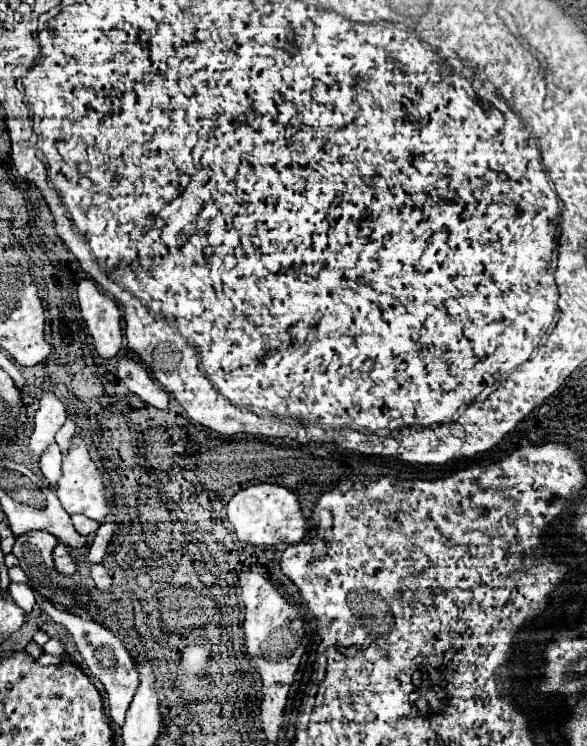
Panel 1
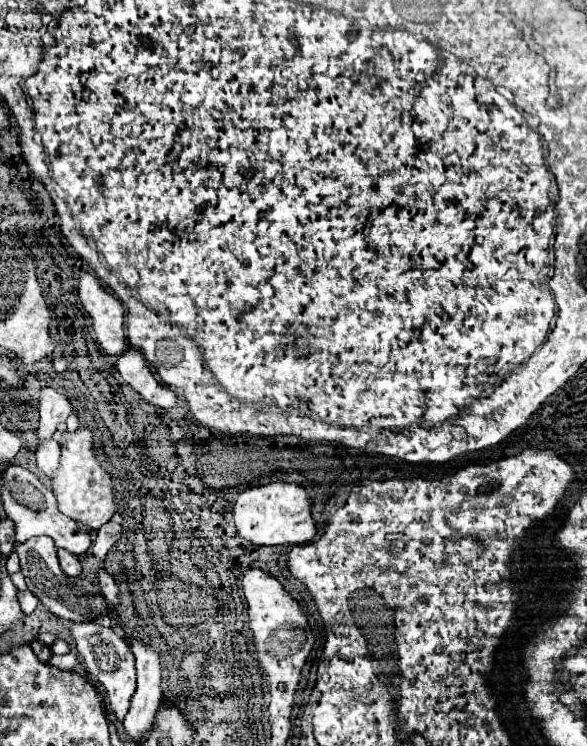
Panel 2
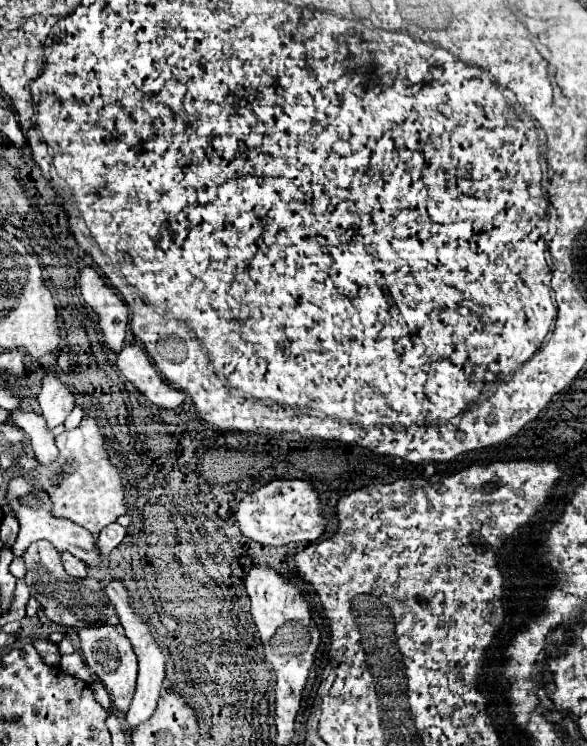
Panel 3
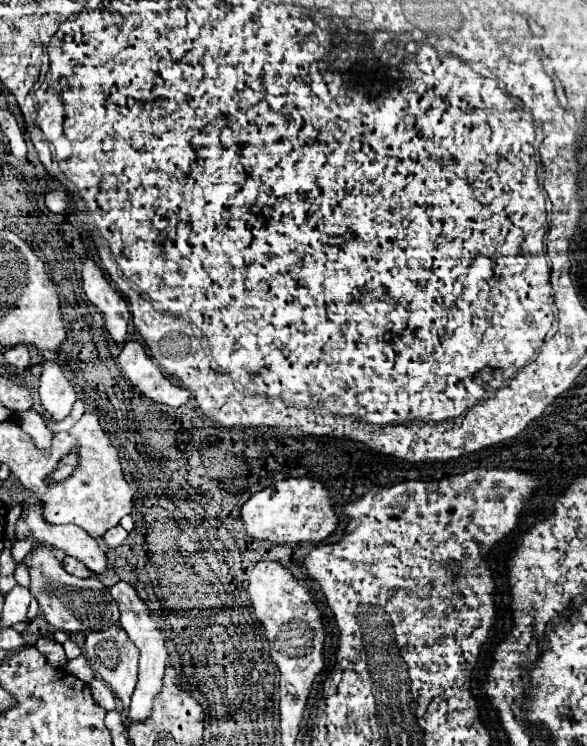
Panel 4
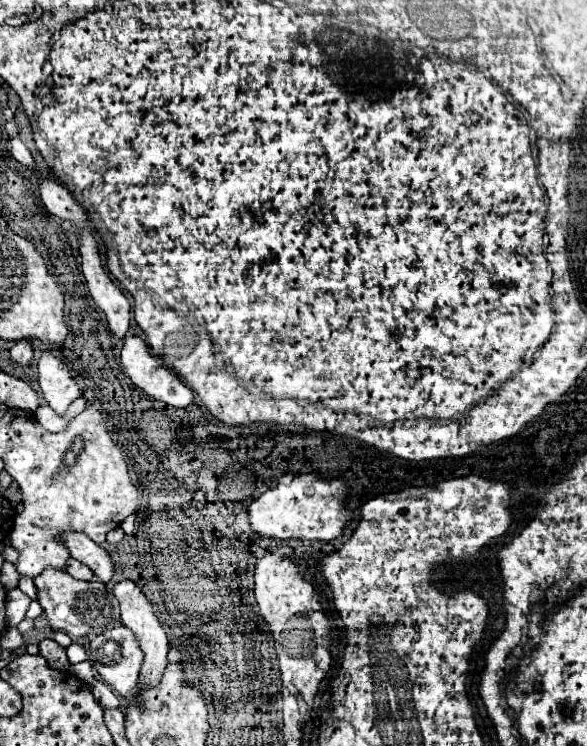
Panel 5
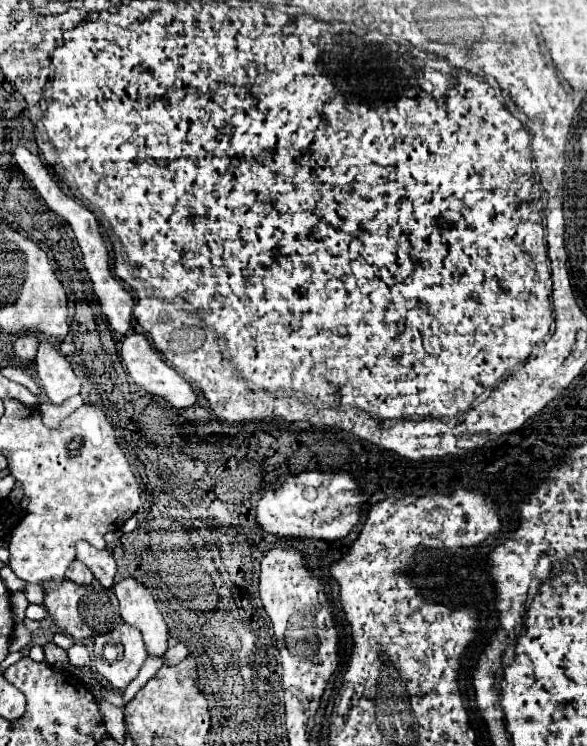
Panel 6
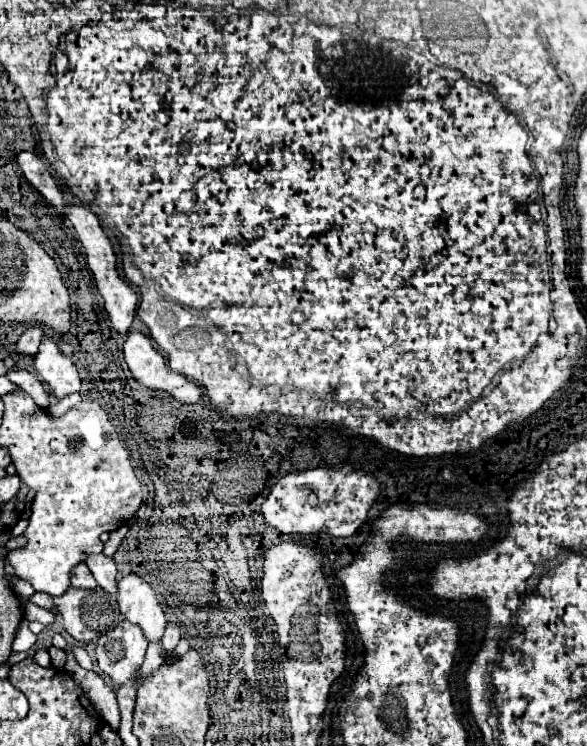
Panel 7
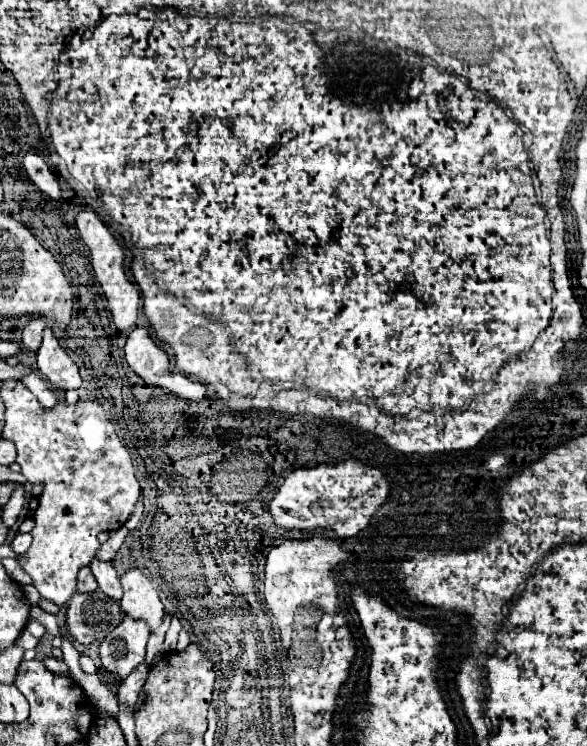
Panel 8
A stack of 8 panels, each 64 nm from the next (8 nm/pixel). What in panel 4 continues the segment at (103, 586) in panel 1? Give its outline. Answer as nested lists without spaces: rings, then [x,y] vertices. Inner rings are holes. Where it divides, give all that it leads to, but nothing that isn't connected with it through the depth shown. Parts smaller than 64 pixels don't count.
[[[116,582],[110,588],[110,594],[118,602],[118,608],[120,608],[120,626],[126,630],[128,638],[140,650],[140,674],[138,674],[136,690],[132,694],[130,718],[132,720],[146,720],[150,716],[150,712],[152,712],[152,702],[154,702],[154,698],[158,696],[158,692],[162,688],[162,676],[164,676],[164,670],[166,670],[166,664],[168,664],[164,636],[160,634],[156,624],[150,620],[150,612],[146,608],[146,604],[138,598],[138,594],[134,592],[134,588],[128,582]]]

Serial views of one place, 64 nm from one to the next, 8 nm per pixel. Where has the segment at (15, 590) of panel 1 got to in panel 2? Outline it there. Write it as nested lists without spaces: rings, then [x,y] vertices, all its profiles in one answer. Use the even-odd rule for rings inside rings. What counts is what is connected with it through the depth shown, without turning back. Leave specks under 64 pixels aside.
[[[18,590],[16,594],[18,594],[18,602],[20,602],[20,606],[22,606],[24,614],[32,614],[32,612],[34,612],[34,608],[38,606],[36,596],[34,596],[34,594],[30,594],[28,590]]]

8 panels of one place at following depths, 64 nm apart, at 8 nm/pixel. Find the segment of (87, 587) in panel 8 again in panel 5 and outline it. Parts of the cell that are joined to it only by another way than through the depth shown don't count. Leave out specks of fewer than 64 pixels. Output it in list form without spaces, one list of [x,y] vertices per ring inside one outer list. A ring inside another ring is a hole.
[[[68,558],[66,572],[68,572],[70,576],[74,576],[76,580],[92,580],[92,578],[94,578],[92,570],[88,570],[82,562],[78,562],[78,560],[74,560],[74,558]]]

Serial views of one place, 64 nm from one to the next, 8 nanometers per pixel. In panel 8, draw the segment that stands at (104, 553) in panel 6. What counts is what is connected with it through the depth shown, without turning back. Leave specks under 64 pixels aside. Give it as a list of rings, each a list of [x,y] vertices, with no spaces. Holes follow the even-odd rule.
[[[94,558],[90,562],[90,570],[92,574],[96,576],[98,580],[98,586],[104,594],[108,594],[110,598],[116,598],[120,600],[122,598],[122,586],[120,586],[120,580],[118,580],[118,574],[112,566],[112,562],[102,562],[98,558]]]

